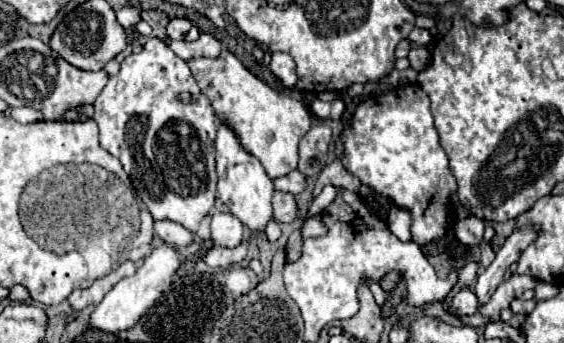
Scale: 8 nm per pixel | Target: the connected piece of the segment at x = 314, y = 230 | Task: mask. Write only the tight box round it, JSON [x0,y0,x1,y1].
[301,216,325,238]

